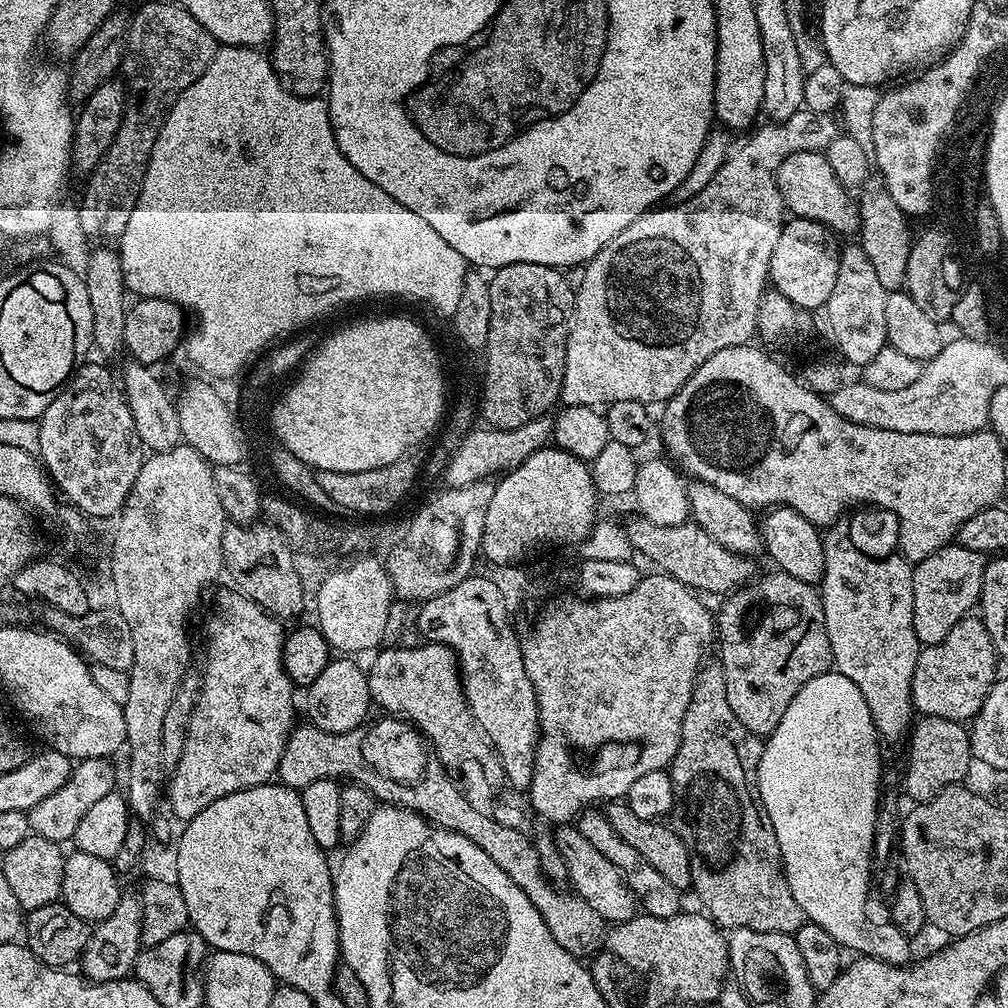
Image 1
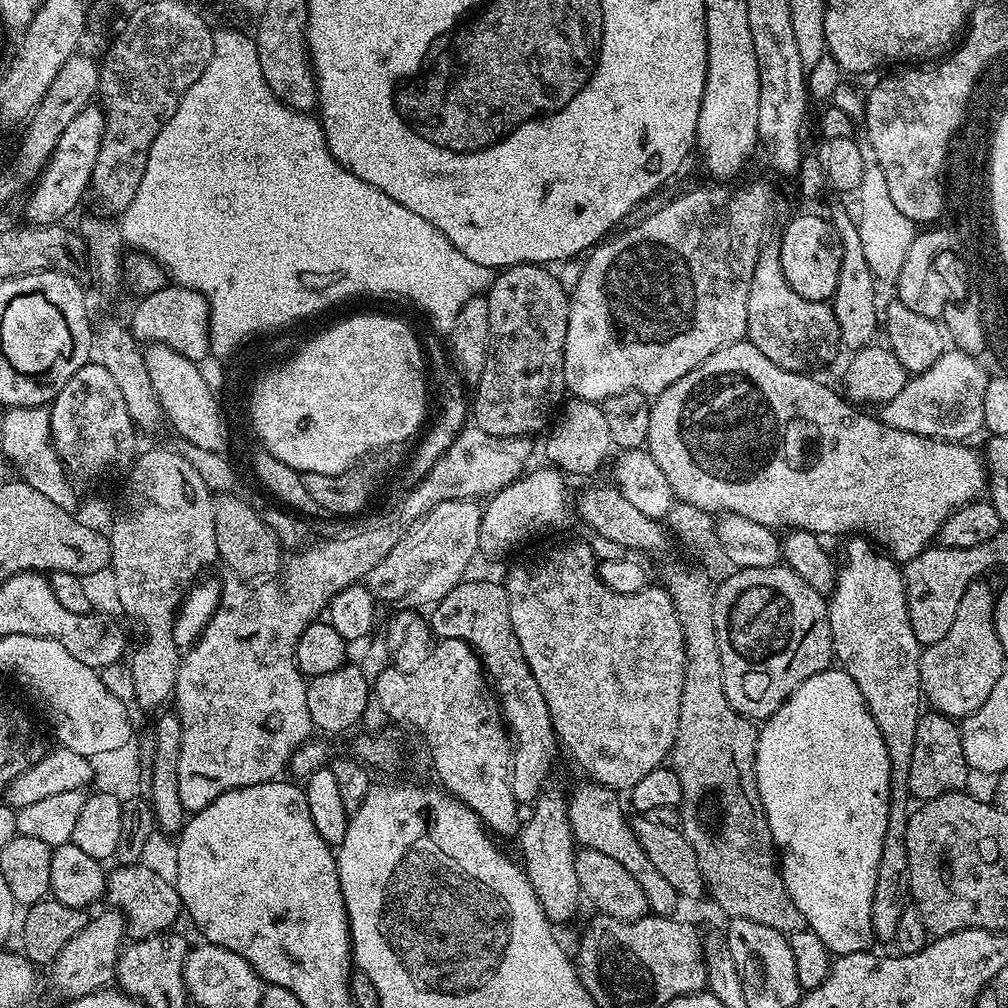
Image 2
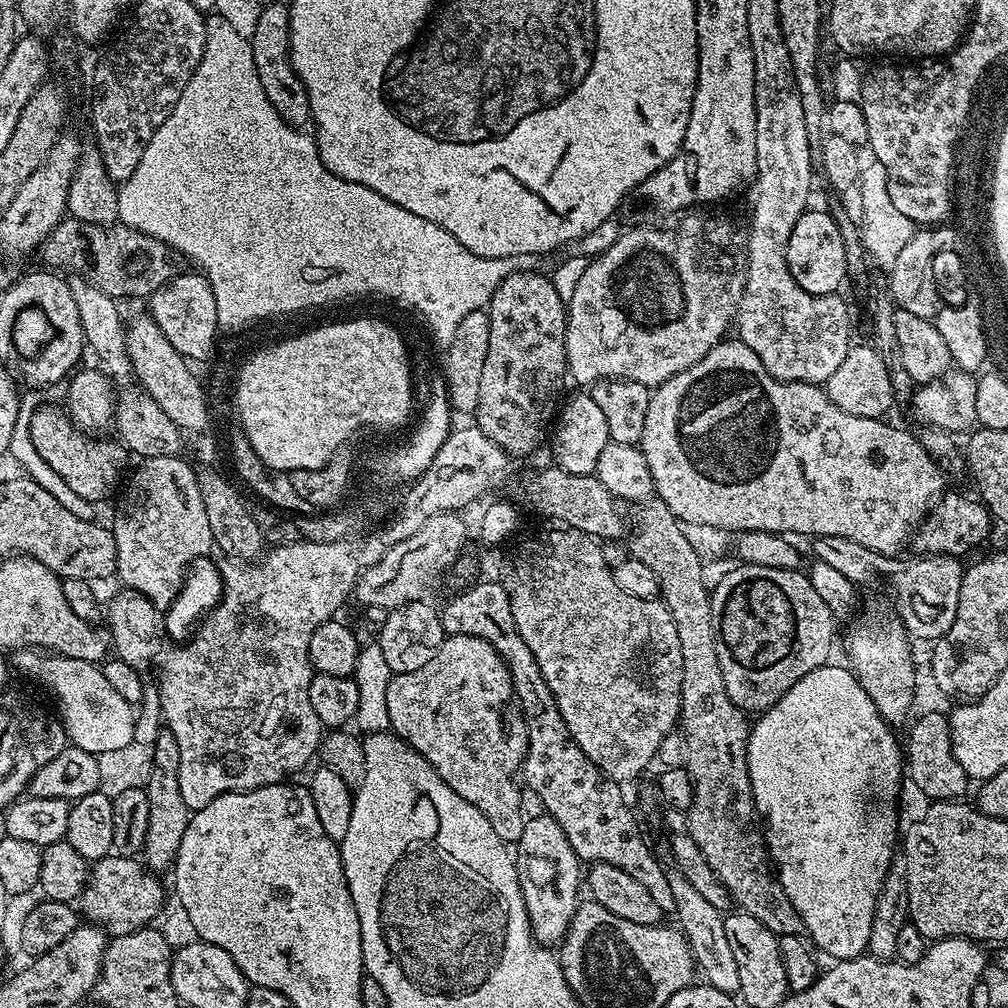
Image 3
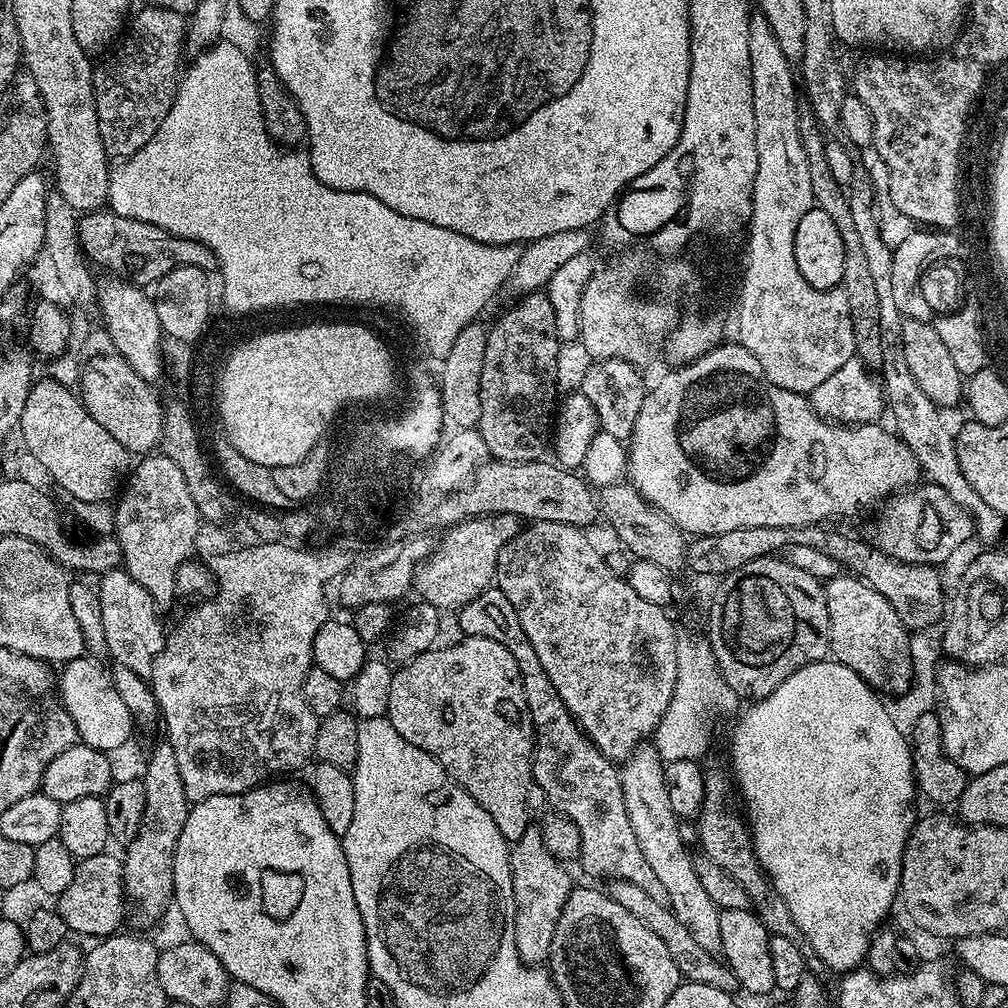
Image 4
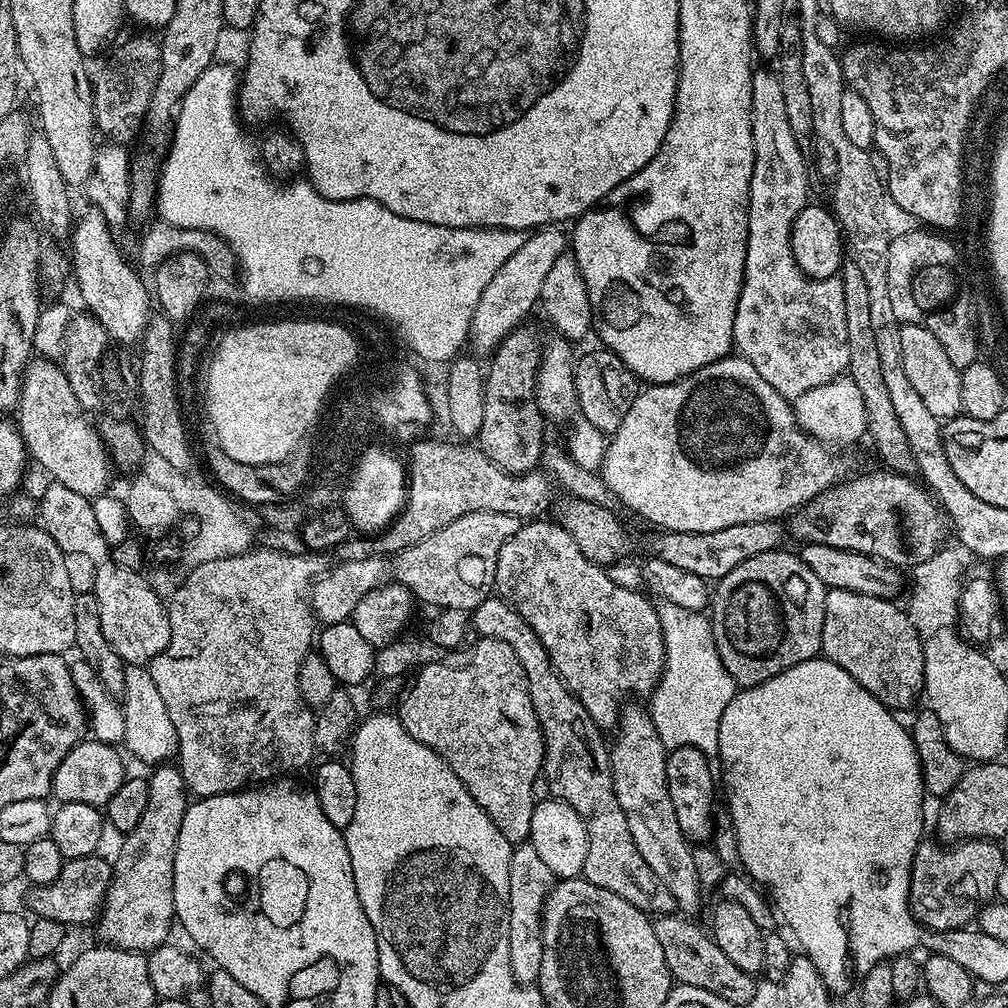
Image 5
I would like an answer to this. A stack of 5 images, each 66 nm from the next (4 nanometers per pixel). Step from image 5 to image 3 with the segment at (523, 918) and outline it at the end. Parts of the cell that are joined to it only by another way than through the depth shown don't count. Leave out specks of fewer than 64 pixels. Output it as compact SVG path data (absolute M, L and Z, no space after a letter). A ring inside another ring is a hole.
M547 814L539 815L533 820L532 817L525 819L522 838L514 845L514 863L533 938L541 946L556 946L568 933L570 922L582 900L582 861L574 854L556 819Z

